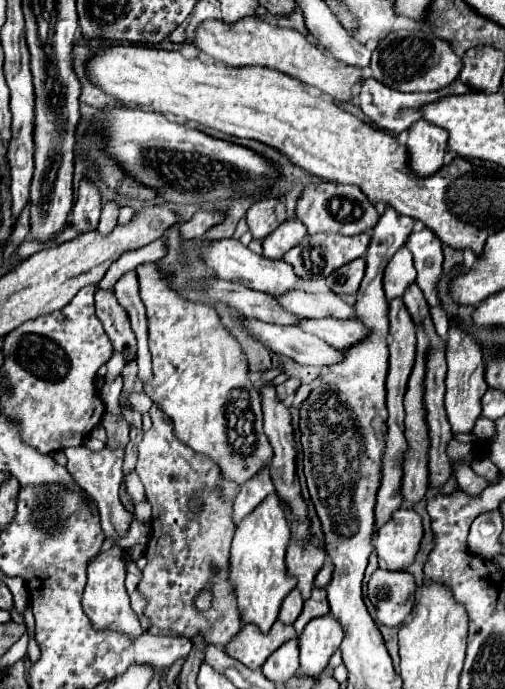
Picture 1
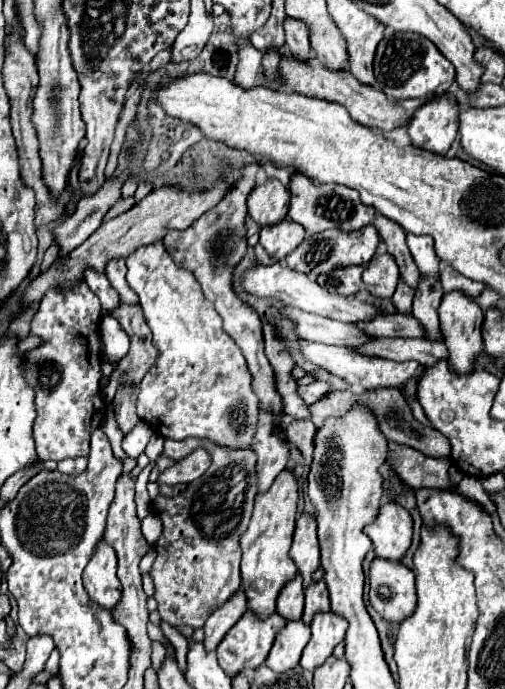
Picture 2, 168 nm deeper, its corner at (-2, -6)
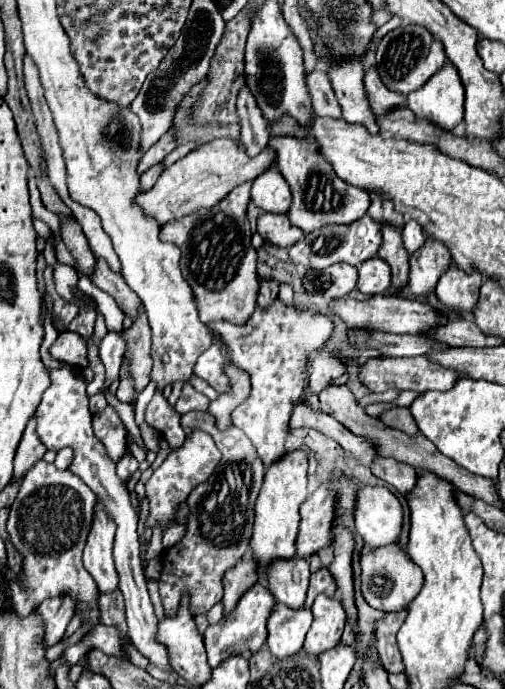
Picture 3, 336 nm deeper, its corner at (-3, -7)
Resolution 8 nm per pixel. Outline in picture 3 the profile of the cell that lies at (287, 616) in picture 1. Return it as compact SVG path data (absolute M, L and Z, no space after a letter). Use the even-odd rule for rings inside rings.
M303 558L293 560L277 560L267 570L267 582L269 590L275 596L279 604L285 604L287 608L303 608L309 584L309 562Z

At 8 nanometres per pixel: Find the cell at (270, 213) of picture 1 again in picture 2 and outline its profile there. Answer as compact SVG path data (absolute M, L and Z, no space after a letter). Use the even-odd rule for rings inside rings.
M268 179L248 195L248 213L258 225L276 225L288 213L290 195L278 179Z

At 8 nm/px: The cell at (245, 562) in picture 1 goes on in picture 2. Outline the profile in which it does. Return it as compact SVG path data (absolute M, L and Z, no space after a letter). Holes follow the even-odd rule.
M290 469L282 471L266 493L256 495L256 505L248 531L240 539L242 585L248 597L248 607L256 615L266 617L274 613L276 597L282 591L282 585L286 585L296 575L296 565L288 555L296 525L296 505L298 505L298 481Z

